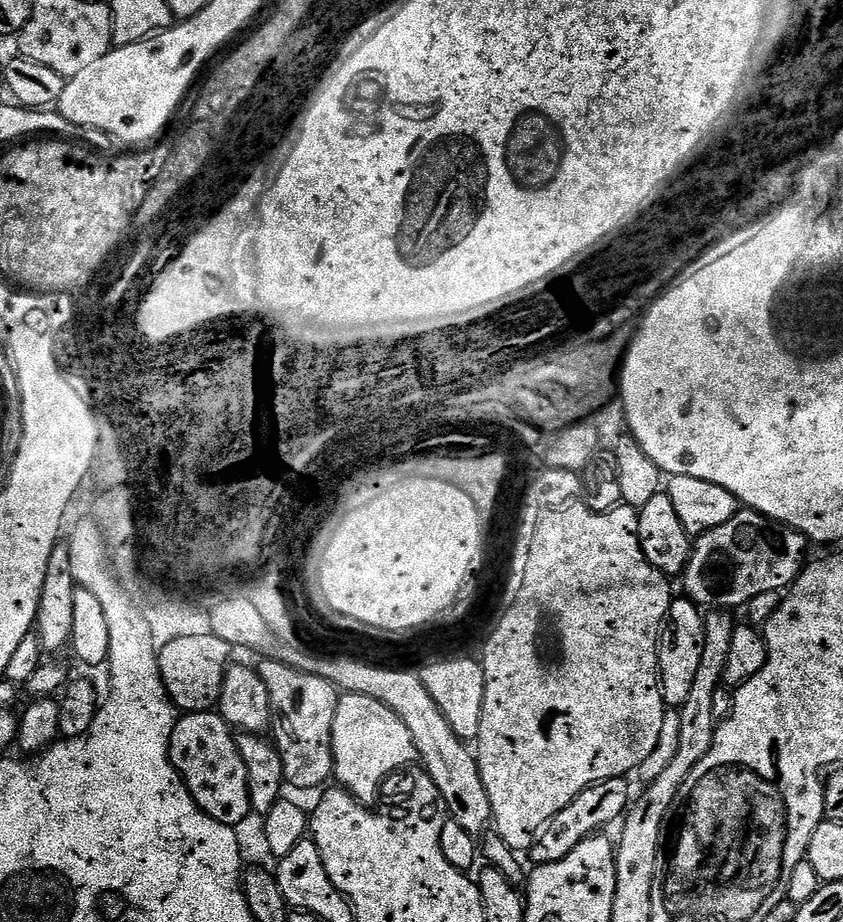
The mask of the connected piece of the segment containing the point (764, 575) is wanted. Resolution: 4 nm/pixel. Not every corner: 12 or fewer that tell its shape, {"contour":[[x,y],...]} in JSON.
{"contour":[[760,512],[695,537],[682,573],[704,610],[787,590],[800,532]]}

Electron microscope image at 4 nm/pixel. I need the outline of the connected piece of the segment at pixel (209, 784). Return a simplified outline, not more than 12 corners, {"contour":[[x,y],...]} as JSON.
{"contour":[[219,711],[176,721],[168,759],[223,824],[253,815],[246,762]]}

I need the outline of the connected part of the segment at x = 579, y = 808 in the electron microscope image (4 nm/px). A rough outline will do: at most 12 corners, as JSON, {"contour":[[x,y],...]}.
{"contour":[[628,782],[588,788],[536,833],[531,863],[558,862],[630,807]]}

